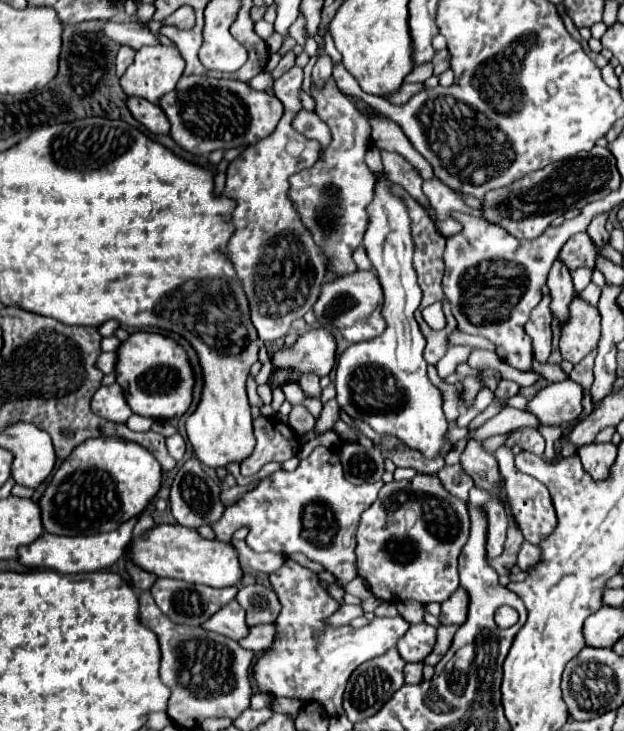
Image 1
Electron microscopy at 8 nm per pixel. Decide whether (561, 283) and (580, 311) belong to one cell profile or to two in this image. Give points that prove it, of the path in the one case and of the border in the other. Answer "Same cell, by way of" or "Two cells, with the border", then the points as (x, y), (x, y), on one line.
Two cells, with the border (562, 327), (570, 319), (569, 309), (571, 306), (571, 301), (573, 301), (573, 299), (576, 296)

